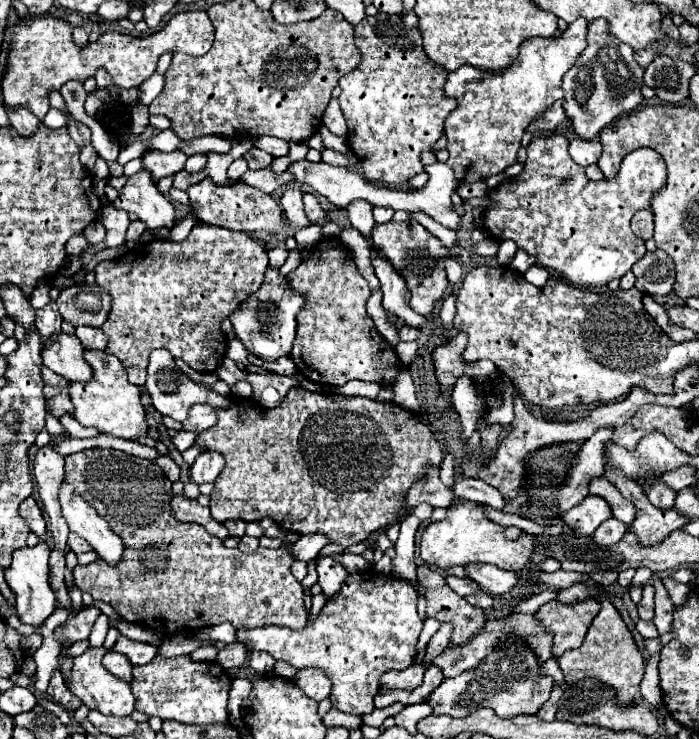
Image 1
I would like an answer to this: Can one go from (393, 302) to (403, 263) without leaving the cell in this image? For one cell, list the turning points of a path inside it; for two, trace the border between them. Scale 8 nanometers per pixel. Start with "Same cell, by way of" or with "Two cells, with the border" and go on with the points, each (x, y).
Two cells, with the border (385, 259), (393, 266), (393, 271), (396, 271), (397, 275), (401, 275), (405, 279), (409, 293), (411, 293), (410, 306), (412, 310)

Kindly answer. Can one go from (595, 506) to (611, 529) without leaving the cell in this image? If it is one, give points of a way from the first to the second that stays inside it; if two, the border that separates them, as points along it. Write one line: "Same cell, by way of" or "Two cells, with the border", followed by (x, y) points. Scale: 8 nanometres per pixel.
Two cells, with the border (591, 536), (598, 529), (598, 526), (602, 524), (602, 522), (605, 522), (606, 520), (608, 520), (608, 518), (612, 517)

